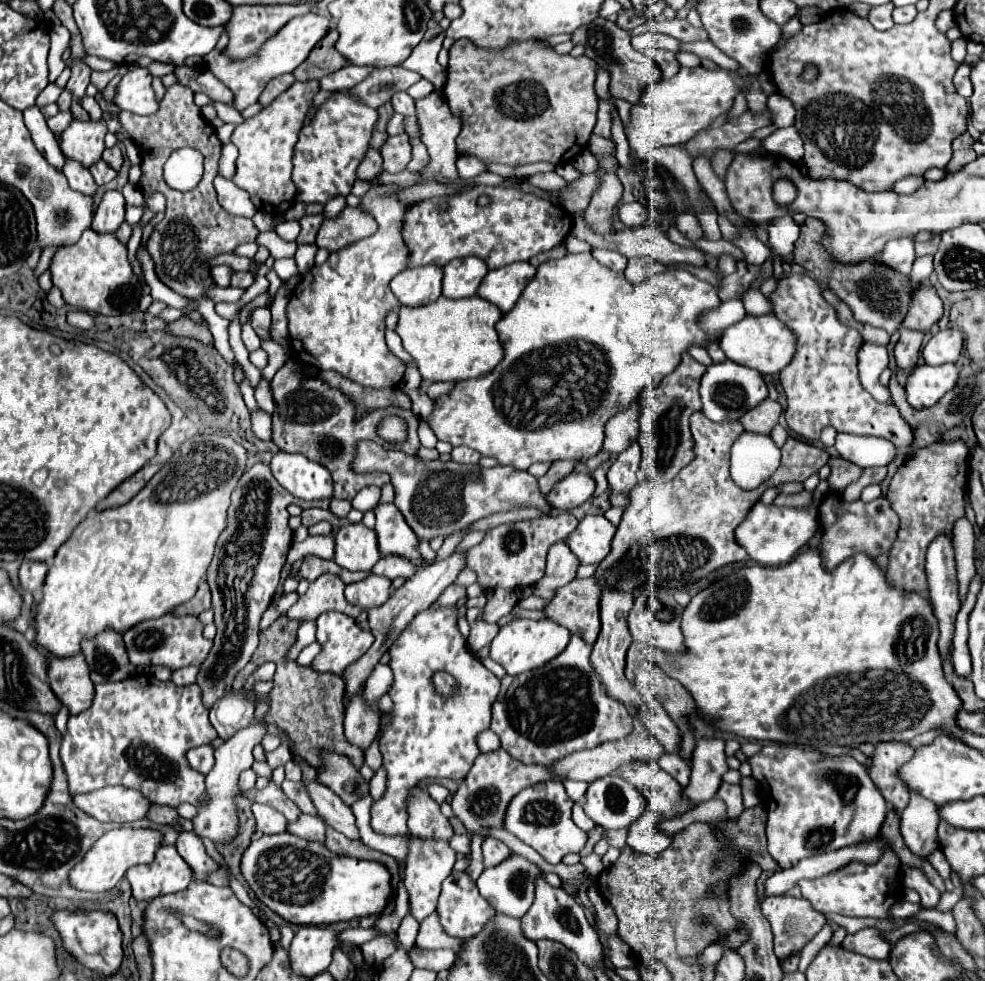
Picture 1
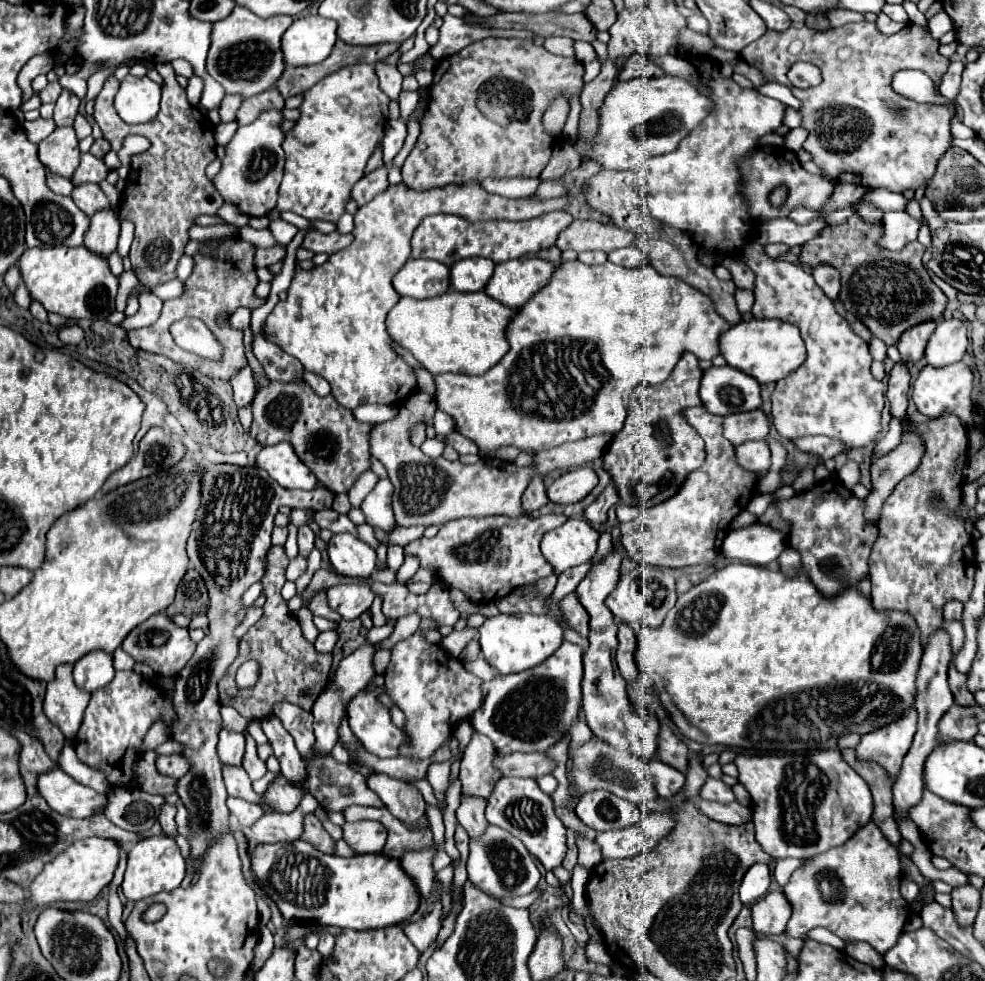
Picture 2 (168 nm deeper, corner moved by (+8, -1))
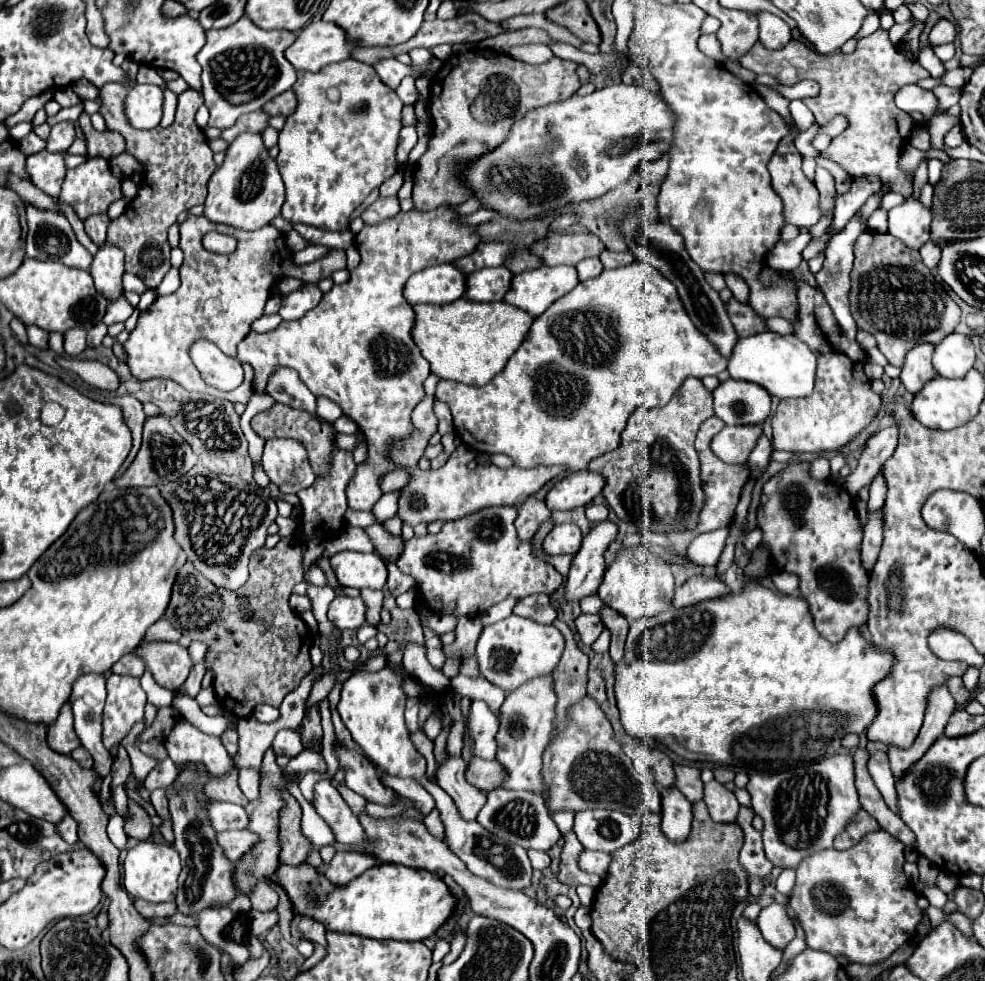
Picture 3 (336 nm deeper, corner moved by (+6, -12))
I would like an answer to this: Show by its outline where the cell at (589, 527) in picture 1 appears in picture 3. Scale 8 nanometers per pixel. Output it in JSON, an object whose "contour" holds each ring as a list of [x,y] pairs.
{"contour":[[[564,523],[556,525],[544,539],[542,549],[546,555],[576,555],[582,545],[582,533],[576,525]]]}

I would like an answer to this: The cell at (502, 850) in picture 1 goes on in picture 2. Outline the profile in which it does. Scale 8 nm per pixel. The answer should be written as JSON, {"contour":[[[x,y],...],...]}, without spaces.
{"contour":[[[466,794],[460,796],[460,806],[456,810],[456,818],[472,838],[480,836],[484,832],[484,828],[488,826],[488,820],[484,818],[484,808],[486,808],[486,800],[482,800],[478,796],[466,796]]]}

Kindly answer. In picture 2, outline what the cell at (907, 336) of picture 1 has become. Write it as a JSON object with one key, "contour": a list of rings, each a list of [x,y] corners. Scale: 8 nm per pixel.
{"contour":[[[898,362],[888,378],[888,392],[886,398],[890,402],[890,416],[904,420],[908,408],[908,388],[910,388],[910,374],[904,362]]]}

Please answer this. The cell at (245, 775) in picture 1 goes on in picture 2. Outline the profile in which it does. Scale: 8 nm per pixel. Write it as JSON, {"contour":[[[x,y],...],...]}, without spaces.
{"contour":[[[220,730],[220,742],[218,742],[218,756],[224,764],[240,766],[244,756],[244,736],[230,730]]]}

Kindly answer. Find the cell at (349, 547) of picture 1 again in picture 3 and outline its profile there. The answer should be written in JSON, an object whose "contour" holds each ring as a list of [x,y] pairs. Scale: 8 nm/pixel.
{"contour":[[[342,551],[330,557],[330,567],[342,587],[382,589],[386,585],[386,565],[376,553]]]}

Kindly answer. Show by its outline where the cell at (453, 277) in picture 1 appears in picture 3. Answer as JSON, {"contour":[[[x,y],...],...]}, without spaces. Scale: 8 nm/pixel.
{"contour":[[[508,267],[480,269],[466,277],[464,297],[470,301],[502,301],[512,281]]]}

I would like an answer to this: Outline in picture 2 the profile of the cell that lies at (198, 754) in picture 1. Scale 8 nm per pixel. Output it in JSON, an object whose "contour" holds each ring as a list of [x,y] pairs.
{"contour":[[[170,754],[170,756],[158,756],[156,768],[158,768],[158,772],[162,772],[162,776],[180,778],[190,770],[190,764],[180,754]]]}

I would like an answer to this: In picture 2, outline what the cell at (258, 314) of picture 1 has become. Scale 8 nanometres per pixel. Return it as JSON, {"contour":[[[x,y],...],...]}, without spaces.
{"contour":[[[262,334],[254,338],[254,356],[262,364],[268,380],[282,380],[282,382],[294,382],[302,380],[304,368],[294,360],[294,356],[280,350],[276,344],[268,342]]]}

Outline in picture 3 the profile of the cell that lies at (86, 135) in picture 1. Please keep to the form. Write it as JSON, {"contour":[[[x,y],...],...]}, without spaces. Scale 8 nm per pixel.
{"contour":[[[44,149],[26,159],[26,171],[28,171],[32,183],[50,197],[60,195],[64,175],[66,175],[64,155],[66,153],[50,153]]]}

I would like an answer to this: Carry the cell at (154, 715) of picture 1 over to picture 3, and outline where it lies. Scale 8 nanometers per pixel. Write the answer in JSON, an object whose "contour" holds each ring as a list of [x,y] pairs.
{"contour":[[[112,673],[108,677],[108,699],[102,715],[102,743],[106,749],[120,745],[130,729],[144,719],[146,693],[140,681],[128,675]]]}

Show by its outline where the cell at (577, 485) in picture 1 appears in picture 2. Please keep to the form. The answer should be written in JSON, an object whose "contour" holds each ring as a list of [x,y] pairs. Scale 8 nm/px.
{"contour":[[[580,466],[576,470],[564,472],[560,478],[556,478],[546,494],[550,498],[550,502],[556,504],[576,504],[580,500],[584,500],[592,488],[598,484],[598,476],[592,468],[588,466]]]}

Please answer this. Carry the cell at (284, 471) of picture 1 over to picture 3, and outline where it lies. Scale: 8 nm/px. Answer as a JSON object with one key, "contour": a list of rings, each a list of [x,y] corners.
{"contour":[[[270,439],[264,445],[262,465],[266,475],[282,493],[308,489],[316,475],[310,469],[304,447],[292,439]]]}

